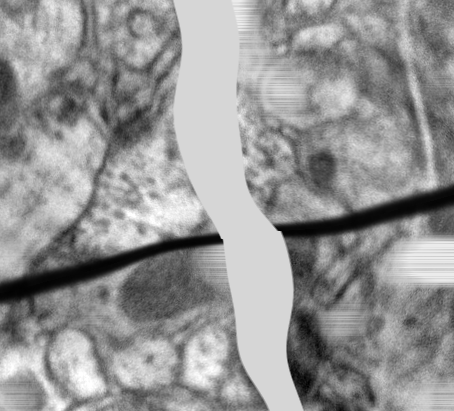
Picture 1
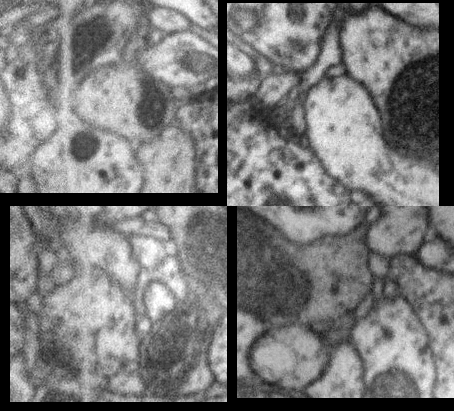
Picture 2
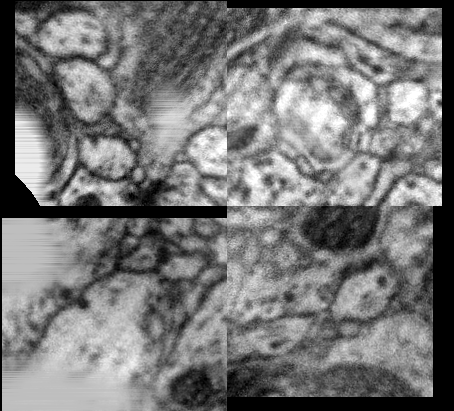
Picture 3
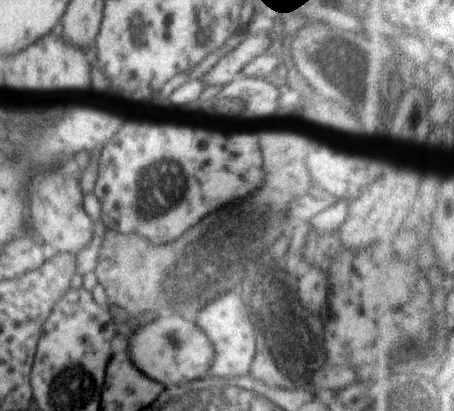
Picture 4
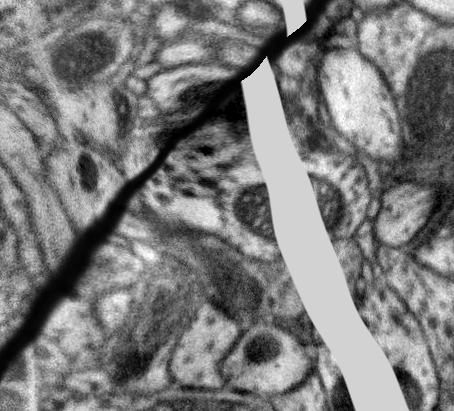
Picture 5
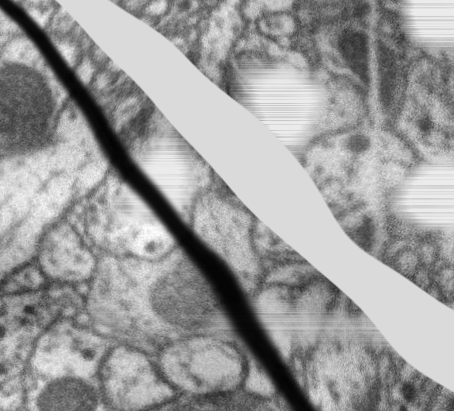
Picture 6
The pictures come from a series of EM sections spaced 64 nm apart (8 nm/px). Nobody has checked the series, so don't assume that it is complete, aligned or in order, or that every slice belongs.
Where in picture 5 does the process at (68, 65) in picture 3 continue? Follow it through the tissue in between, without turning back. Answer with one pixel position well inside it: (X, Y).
(271, 358)

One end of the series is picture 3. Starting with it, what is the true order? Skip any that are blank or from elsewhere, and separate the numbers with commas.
3, 1, 6, 2, 4, 5

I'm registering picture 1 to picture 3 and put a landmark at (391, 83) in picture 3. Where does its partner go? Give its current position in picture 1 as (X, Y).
(334, 1)

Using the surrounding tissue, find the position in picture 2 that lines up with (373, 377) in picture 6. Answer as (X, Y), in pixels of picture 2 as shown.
(47, 322)

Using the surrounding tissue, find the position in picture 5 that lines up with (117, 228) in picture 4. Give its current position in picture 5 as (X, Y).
(348, 230)

